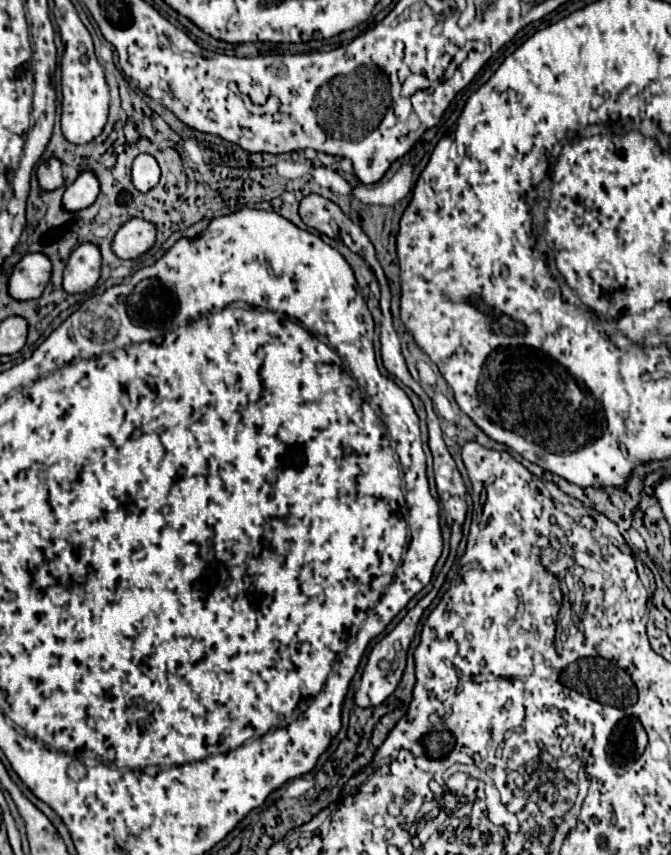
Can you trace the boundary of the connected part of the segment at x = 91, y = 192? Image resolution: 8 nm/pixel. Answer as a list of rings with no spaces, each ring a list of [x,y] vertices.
[[[89,170],[81,172],[77,176],[77,180],[65,190],[63,194],[63,206],[65,210],[69,212],[77,212],[77,210],[83,210],[87,206],[91,206],[95,202],[99,194],[99,182],[97,182],[97,176]]]

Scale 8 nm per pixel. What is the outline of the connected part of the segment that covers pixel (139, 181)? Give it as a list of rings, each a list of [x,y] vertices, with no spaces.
[[[139,154],[133,160],[133,184],[139,192],[149,192],[159,182],[159,166],[151,154]]]

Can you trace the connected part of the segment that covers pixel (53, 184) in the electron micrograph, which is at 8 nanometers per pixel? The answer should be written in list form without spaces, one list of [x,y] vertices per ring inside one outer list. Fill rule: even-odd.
[[[49,158],[45,160],[39,168],[37,168],[37,178],[43,190],[55,190],[63,186],[63,172],[61,172],[61,162],[57,158]]]

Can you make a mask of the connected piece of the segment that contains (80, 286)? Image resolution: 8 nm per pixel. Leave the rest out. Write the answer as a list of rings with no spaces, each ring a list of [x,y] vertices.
[[[81,244],[73,250],[65,272],[63,272],[63,288],[71,294],[89,292],[101,276],[101,252],[95,244]]]

